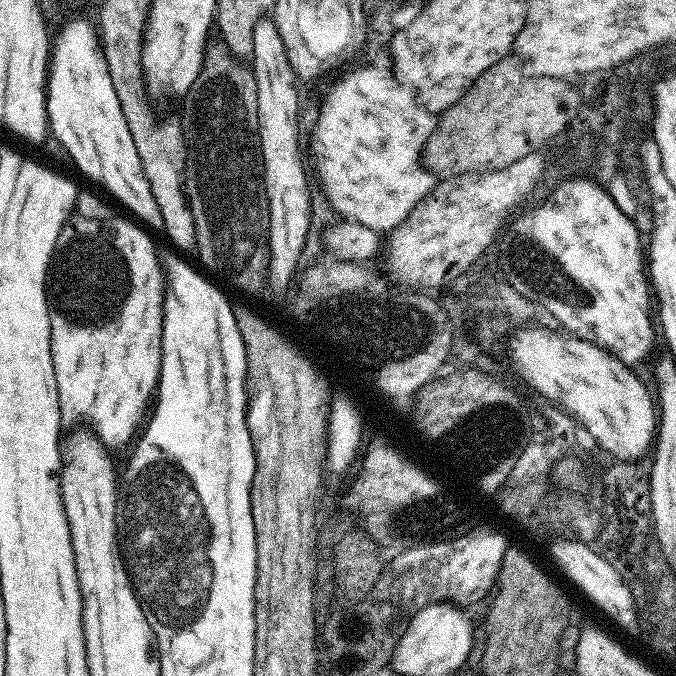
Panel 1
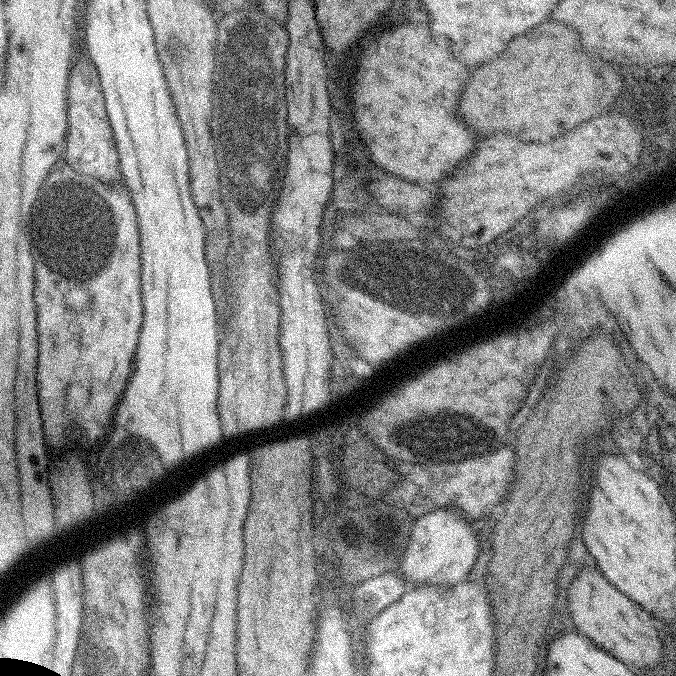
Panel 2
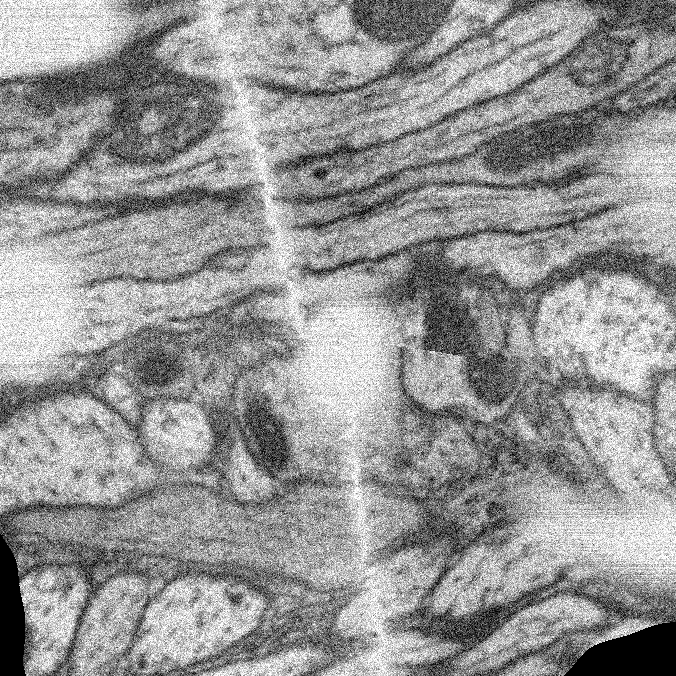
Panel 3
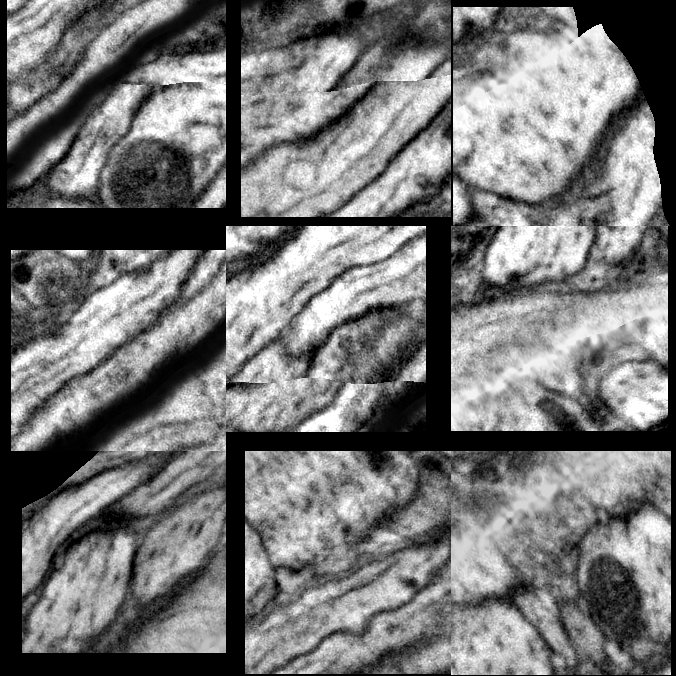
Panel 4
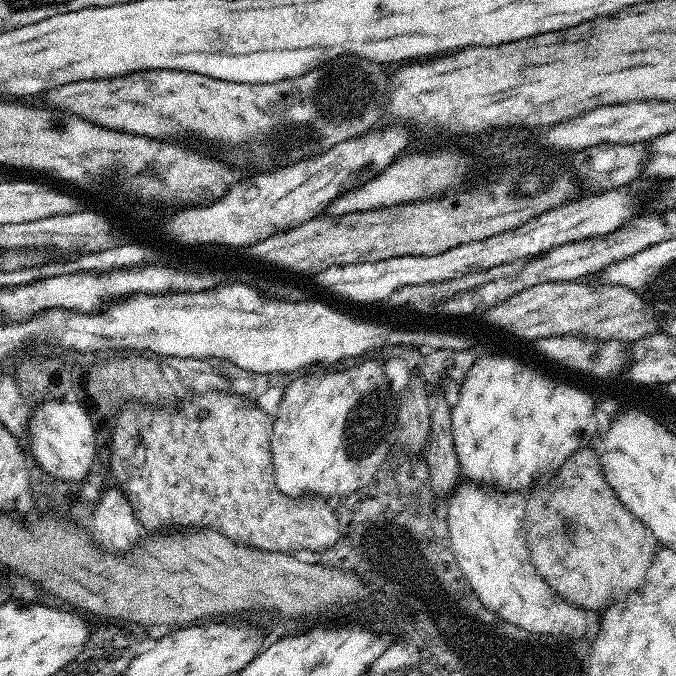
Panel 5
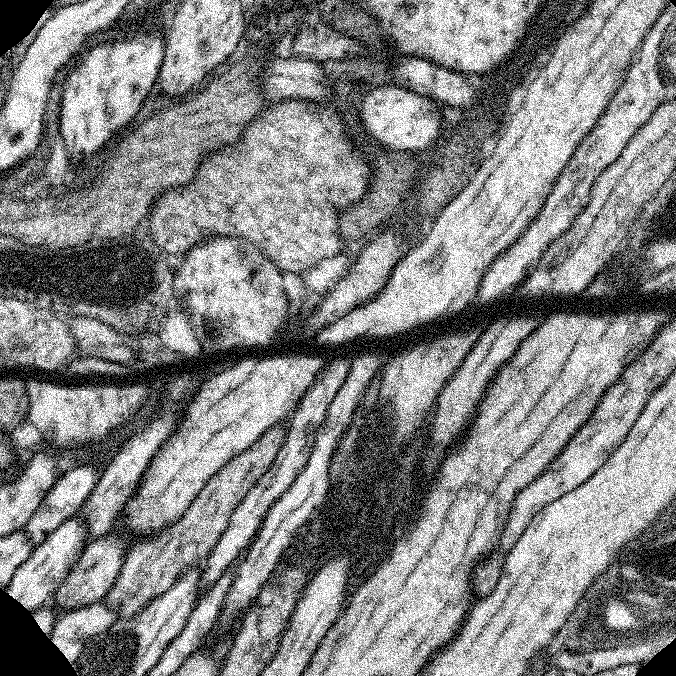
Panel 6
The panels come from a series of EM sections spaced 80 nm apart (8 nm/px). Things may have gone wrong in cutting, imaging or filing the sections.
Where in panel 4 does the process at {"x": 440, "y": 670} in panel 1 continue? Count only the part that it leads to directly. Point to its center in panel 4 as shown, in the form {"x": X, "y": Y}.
{"x": 646, "y": 393}

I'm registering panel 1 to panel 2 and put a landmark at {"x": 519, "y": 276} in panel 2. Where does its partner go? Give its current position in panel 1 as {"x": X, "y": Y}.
{"x": 493, "y": 299}

